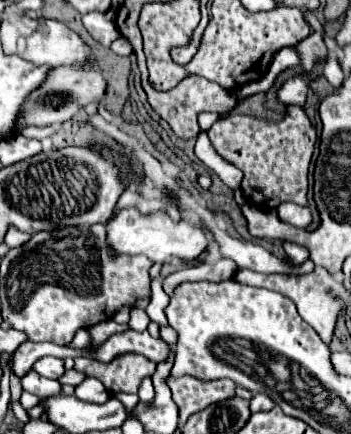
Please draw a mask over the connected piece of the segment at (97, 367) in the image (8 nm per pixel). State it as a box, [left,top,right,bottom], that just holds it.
[75,354,155,392]

